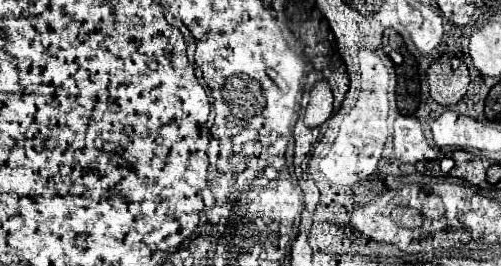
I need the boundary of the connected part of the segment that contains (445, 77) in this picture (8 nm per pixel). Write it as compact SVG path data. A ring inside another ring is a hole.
M440 55L428 67L430 97L440 105L456 105L468 89L470 75L464 61L452 55Z

